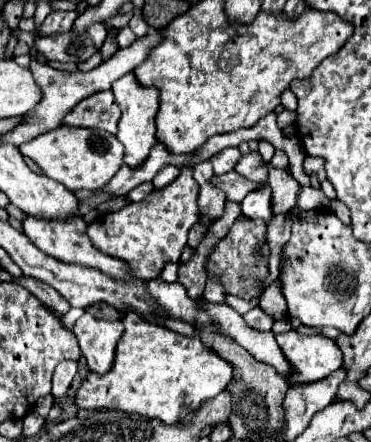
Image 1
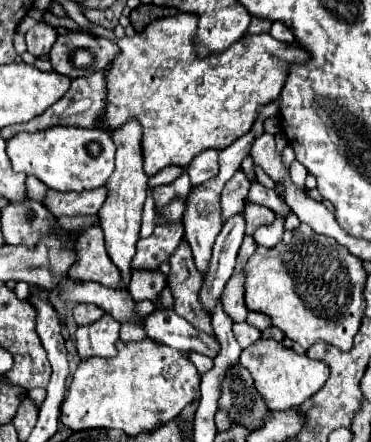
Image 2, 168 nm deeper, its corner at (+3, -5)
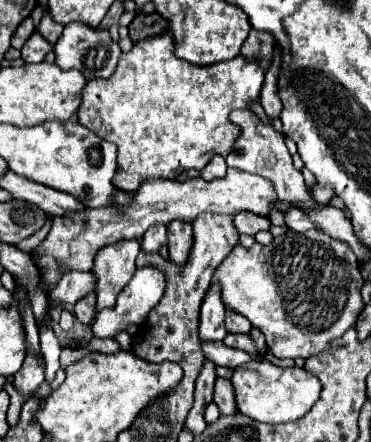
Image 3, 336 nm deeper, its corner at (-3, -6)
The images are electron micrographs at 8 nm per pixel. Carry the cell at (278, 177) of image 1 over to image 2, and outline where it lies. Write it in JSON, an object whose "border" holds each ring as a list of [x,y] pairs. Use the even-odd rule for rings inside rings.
{"border":[[[246,204],[244,208],[244,214],[246,214],[246,232],[248,234],[254,234],[256,228],[260,226],[266,226],[266,224],[272,224],[274,222],[274,212],[268,210],[266,206],[260,206],[260,204]]]}

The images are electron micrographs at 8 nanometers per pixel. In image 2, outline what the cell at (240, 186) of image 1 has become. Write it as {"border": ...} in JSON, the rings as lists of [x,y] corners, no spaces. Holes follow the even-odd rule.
{"border":[[[258,180],[252,182],[252,188],[250,188],[250,192],[248,192],[246,202],[256,202],[256,204],[262,204],[262,206],[268,206],[268,208],[272,208],[276,214],[282,214],[282,216],[288,214],[288,206],[284,206],[284,204],[280,202],[280,198],[276,196],[276,192],[270,190],[270,188],[266,188],[266,186],[262,186]]]}

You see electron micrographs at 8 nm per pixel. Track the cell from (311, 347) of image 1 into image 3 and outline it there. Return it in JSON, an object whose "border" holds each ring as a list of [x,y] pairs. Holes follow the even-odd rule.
{"border":[[[262,359],[262,363],[248,363],[248,367],[234,369],[232,385],[236,391],[236,409],[238,413],[260,421],[260,423],[288,423],[300,419],[310,407],[316,403],[320,395],[320,381],[314,375],[300,367],[276,367],[270,361]]]}

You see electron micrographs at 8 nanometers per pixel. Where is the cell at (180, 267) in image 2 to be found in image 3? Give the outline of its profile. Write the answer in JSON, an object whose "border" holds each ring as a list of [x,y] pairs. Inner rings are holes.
{"border":[[[172,221],[166,225],[168,229],[168,259],[176,265],[188,259],[188,251],[192,247],[192,225],[186,221]]]}

